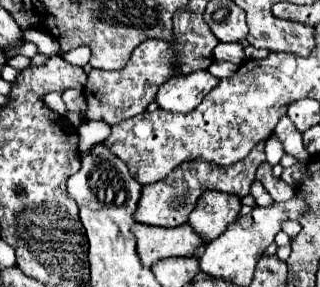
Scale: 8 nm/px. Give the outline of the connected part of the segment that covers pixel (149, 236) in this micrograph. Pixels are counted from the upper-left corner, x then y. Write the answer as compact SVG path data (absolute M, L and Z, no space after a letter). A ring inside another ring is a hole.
M136 223L132 227L136 235L136 251L140 255L140 261L146 267L152 267L156 261L166 257L186 257L202 249L206 243L192 231L188 223L184 227L144 227L142 223Z

